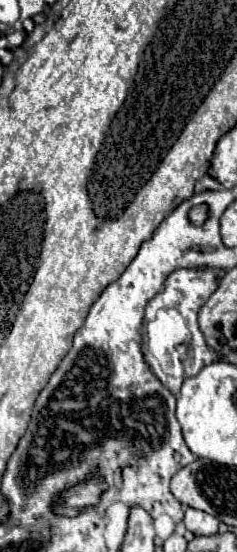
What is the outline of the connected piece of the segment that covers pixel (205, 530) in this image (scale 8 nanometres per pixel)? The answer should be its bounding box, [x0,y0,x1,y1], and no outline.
[183,509,219,535]

